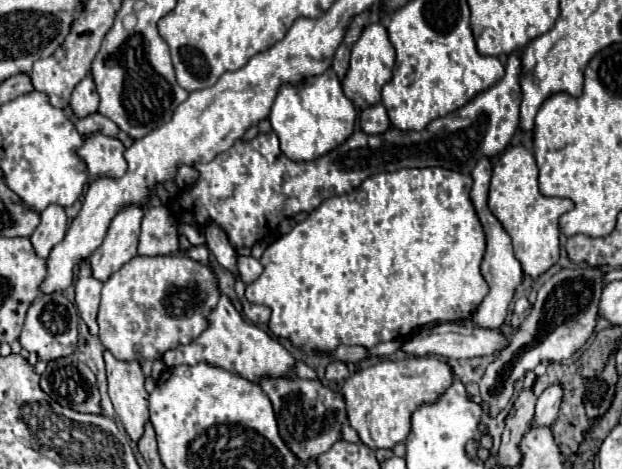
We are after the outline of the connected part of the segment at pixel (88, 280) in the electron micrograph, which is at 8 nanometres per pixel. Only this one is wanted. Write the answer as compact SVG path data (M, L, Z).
M83 260L79 264L79 276L75 280L75 302L77 302L81 318L85 320L85 324L89 326L89 330L93 334L97 334L95 316L97 316L97 308L99 308L101 288L103 288L103 282L93 276L91 262Z

